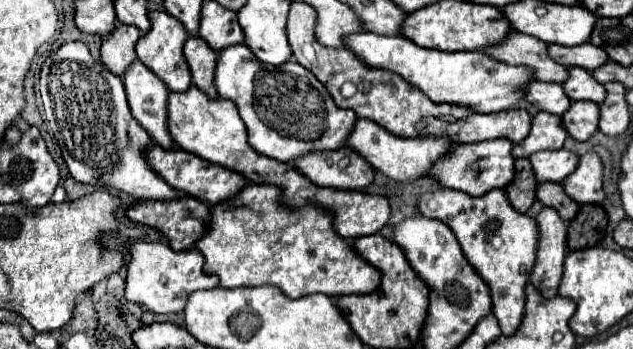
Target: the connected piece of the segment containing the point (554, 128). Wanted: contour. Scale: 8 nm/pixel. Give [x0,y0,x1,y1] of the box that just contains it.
[511,112,567,158]

